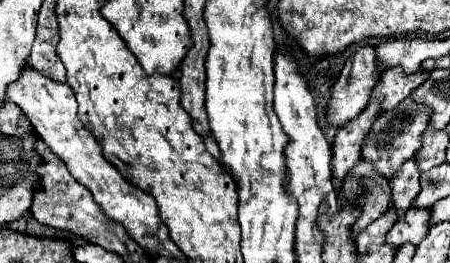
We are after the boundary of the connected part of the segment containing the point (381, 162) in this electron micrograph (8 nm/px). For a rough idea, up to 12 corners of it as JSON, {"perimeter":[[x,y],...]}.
{"perimeter":[[400,101],[366,137],[362,159],[384,177],[422,147],[432,109]]}

